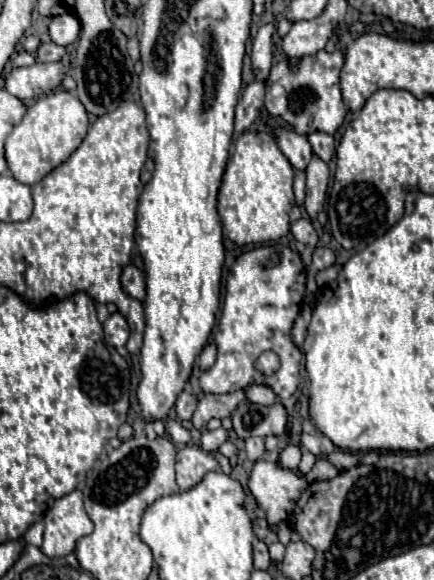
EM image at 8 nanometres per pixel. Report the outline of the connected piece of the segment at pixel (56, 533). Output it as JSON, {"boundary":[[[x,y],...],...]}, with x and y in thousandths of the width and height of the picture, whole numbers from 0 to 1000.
{"boundary":[[[182,845],[127,862],[122,876],[104,886],[99,955],[113,962],[154,959],[168,952],[173,934],[187,924],[210,921],[214,900],[191,876],[191,855]]]}

